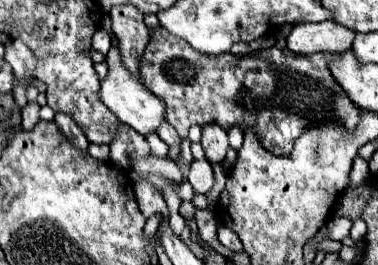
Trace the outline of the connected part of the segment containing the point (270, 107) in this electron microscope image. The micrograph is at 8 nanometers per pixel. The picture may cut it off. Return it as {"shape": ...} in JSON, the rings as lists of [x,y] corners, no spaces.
{"shape":[[[163,26],[149,28],[151,42],[145,48],[145,54],[141,56],[141,80],[143,84],[163,100],[165,104],[165,118],[175,126],[177,134],[185,140],[187,130],[193,124],[207,126],[207,124],[219,124],[221,128],[229,130],[233,126],[239,126],[241,130],[253,128],[261,146],[269,150],[275,156],[289,156],[293,152],[295,140],[313,126],[337,122],[349,132],[357,128],[361,122],[361,110],[349,96],[341,90],[337,80],[333,78],[329,70],[329,62],[337,58],[337,54],[295,54],[289,48],[267,48],[259,50],[257,54],[245,54],[237,56],[231,52],[219,54],[219,56],[207,56],[191,48],[185,40],[169,34]]]}

